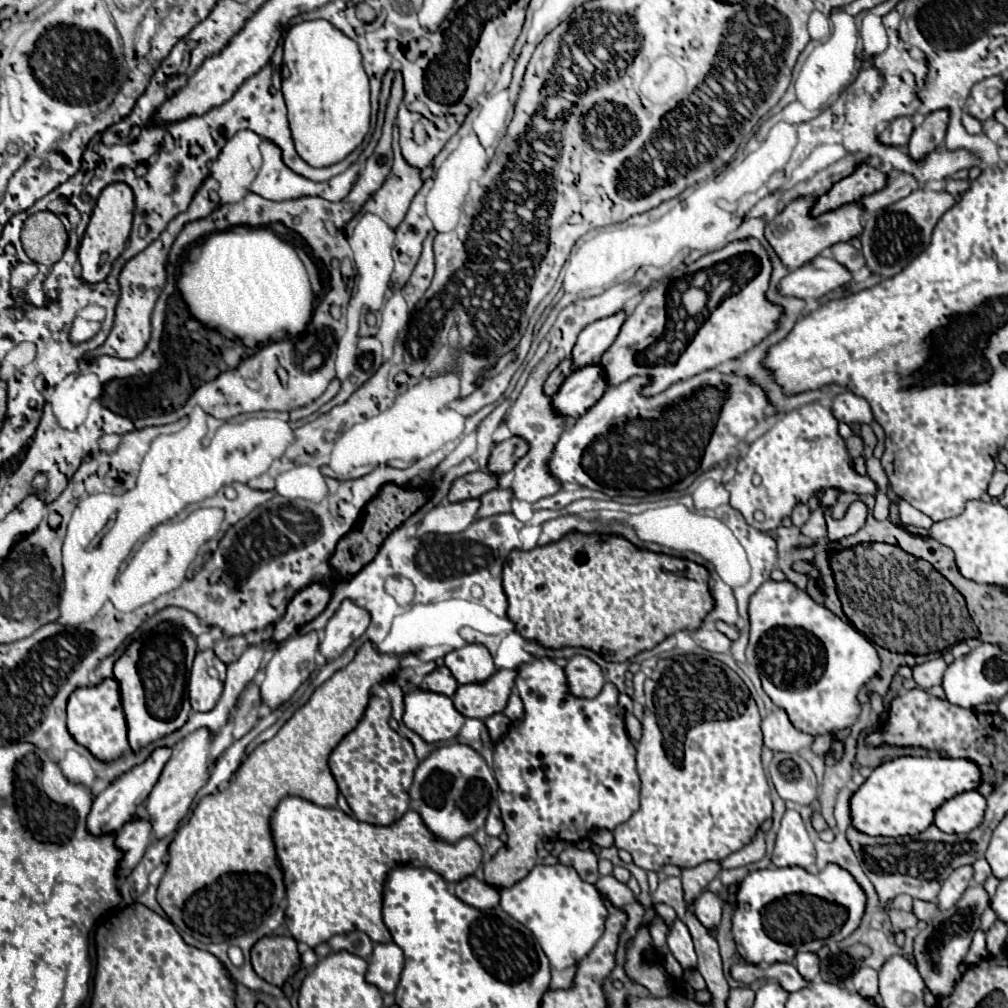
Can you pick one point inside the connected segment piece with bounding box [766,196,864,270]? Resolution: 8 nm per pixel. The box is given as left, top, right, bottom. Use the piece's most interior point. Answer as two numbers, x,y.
797,237

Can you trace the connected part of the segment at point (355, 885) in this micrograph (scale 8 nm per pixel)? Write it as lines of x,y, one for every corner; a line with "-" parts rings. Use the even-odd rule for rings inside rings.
288,796
280,800
280,804
276,806
270,818
270,830
276,846
278,864
284,874
284,886
288,898
288,908
284,916
286,928
290,930
296,942
304,942
310,948
328,942
334,934
344,934
354,930
366,932
374,942
390,942
392,934
382,922
382,886
390,868
402,864
424,866
438,872
448,882
458,882
474,874
482,858
482,848
474,842
474,838
462,838
454,846
442,842
424,826
422,818
412,810
408,810
398,822
390,826
372,826
356,818
350,818
338,808
322,808
304,798

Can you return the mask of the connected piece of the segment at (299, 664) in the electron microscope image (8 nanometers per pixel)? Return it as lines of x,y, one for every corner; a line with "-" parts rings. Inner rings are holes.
314,630
308,632
308,634
302,634
302,636
294,636
294,638
290,638
290,640
280,644
280,648
274,654
274,658
266,664
266,680
260,686
260,692
262,692
262,698
264,698
266,704
270,704
272,708
278,708
312,674
312,670
316,668
314,656
318,652
318,644
320,644
318,634

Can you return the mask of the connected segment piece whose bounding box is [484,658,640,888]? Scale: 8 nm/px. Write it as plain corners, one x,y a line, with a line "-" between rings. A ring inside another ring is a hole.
550,658
518,666
516,688
524,702
524,718
498,740
494,748
494,776
498,780
498,806
508,834
508,842
484,864
486,882
498,888
512,886
526,878
536,864
536,844
540,840
580,842
594,828
614,830
640,808
640,778
636,772
636,750
626,734
624,710
618,706
618,690
608,682
602,692
588,700
568,692
564,670

